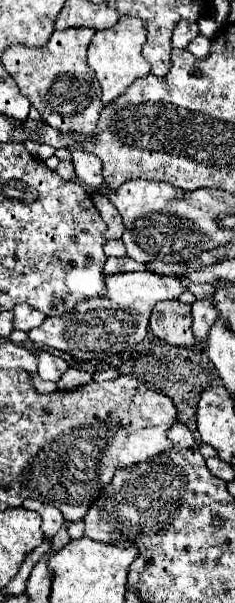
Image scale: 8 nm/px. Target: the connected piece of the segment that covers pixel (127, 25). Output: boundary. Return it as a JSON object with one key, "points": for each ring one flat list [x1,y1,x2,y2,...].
{"points":[[133,16,121,18,121,22,117,22,109,30,97,30,95,32,95,36,89,44,87,62,95,70,95,76,101,84,103,104,109,104,119,94,123,94,133,84,133,80,137,80,139,76,147,76,151,72,149,62,141,54,145,38,147,38,145,22,141,22,141,18,133,18]]}

